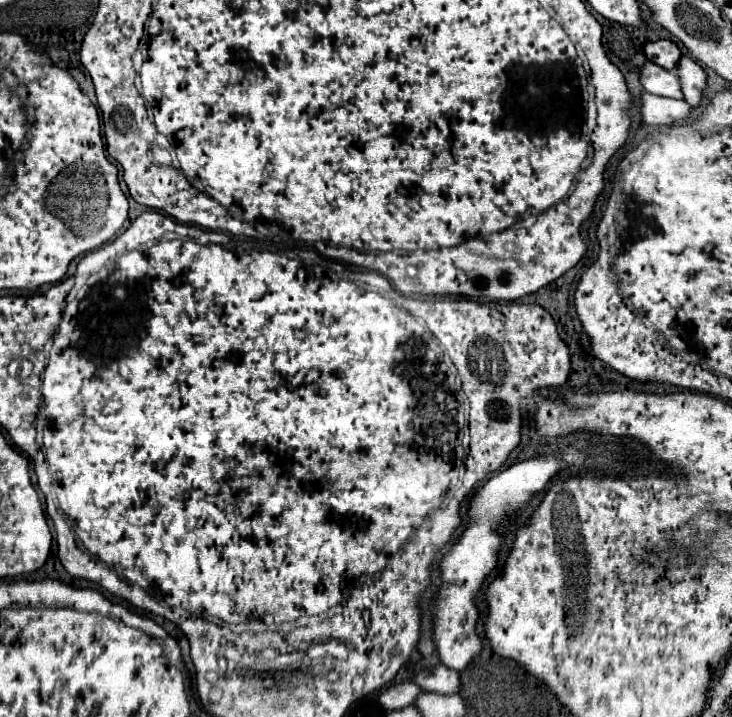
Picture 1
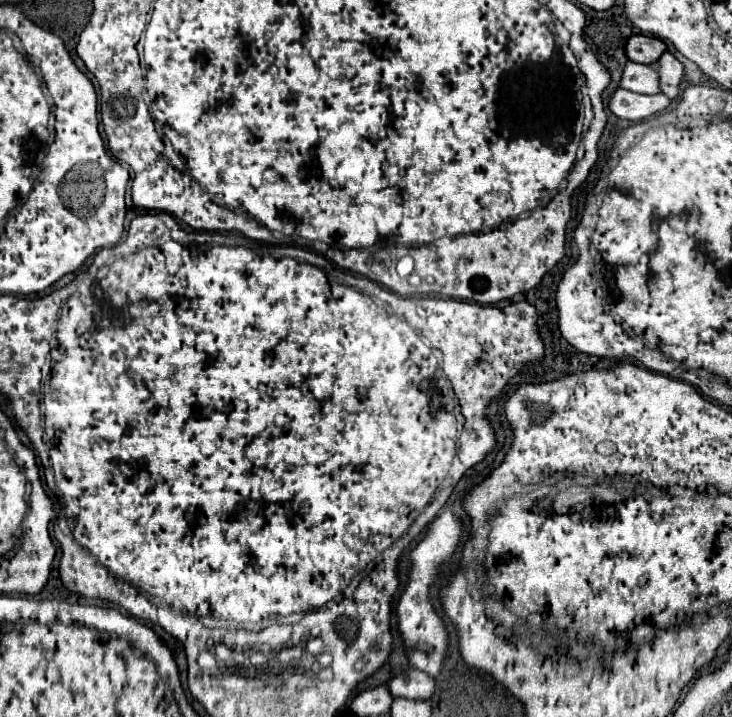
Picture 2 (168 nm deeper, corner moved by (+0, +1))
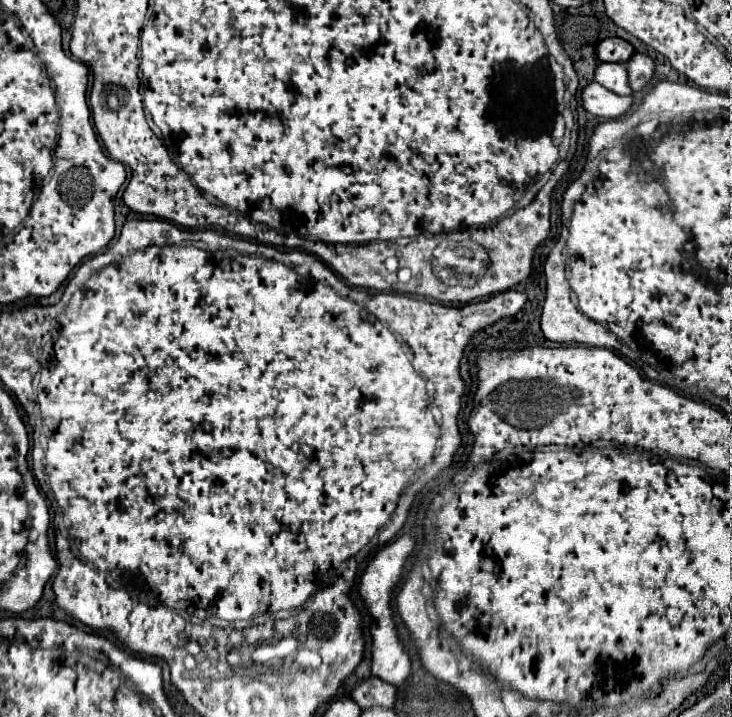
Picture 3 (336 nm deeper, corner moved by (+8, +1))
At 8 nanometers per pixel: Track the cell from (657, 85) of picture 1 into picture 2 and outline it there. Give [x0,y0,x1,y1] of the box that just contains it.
[620,61,660,95]

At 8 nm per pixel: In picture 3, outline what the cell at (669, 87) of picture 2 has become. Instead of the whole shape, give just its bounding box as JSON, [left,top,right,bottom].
[626,53,656,93]

